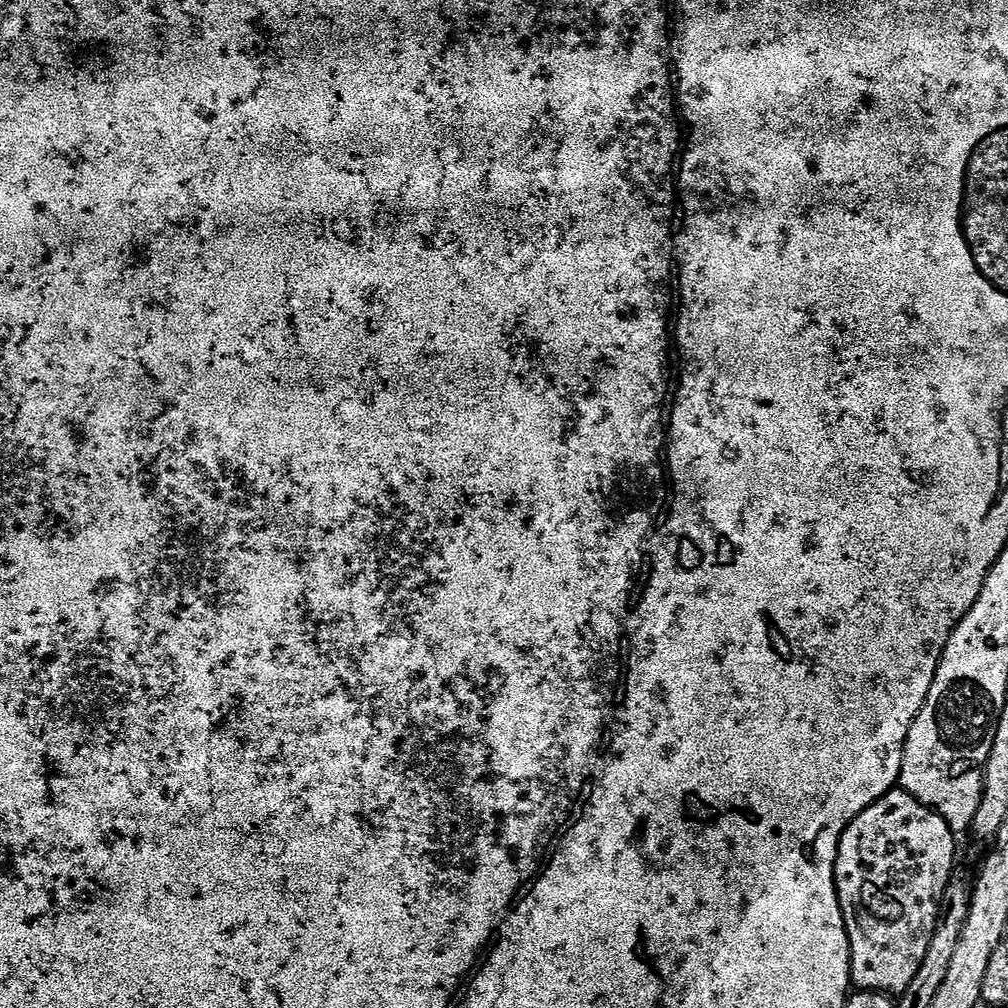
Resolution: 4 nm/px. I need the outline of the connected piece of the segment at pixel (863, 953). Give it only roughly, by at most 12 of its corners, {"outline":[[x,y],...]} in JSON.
{"outline":[[897,786],[848,822],[852,984],[910,986],[957,837]]}

